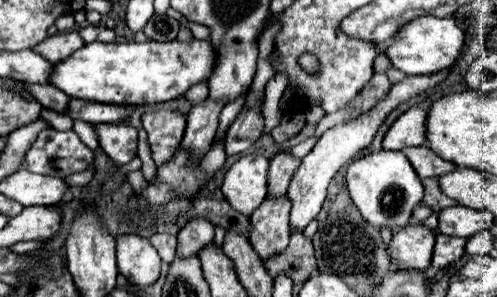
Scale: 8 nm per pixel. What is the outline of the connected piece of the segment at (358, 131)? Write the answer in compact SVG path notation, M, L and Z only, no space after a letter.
M438 72L438 74L430 74L430 76L408 76L408 78L404 78L402 82L394 84L392 90L390 90L390 94L388 94L370 114L364 114L364 116L360 116L358 120L346 122L346 124L342 124L342 126L330 128L330 130L326 130L326 132L318 138L318 142L316 142L316 146L310 150L310 154L302 158L300 168L292 174L292 180L290 180L290 186L288 186L288 194L286 194L286 196L288 196L288 200L292 200L292 212L290 212L292 232L302 232L302 230L310 224L310 220L316 218L316 214L320 212L322 202L324 202L324 198L326 198L326 188L328 188L332 176L334 176L350 158L354 158L360 150L364 150L364 148L372 142L372 138L374 138L376 130L380 128L382 120L386 118L386 114L388 114L390 110L394 110L398 104L402 104L404 100L408 100L408 98L412 98L412 96L416 96L416 94L420 94L420 92L436 86L440 80L446 78L446 74L448 74L448 72Z

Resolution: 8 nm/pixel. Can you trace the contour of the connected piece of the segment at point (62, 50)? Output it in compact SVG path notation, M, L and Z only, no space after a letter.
M70 30L70 32L58 32L54 36L48 36L34 50L40 56L44 56L48 62L60 64L62 60L72 56L72 52L76 52L80 46L84 46L84 40L80 40L78 30Z

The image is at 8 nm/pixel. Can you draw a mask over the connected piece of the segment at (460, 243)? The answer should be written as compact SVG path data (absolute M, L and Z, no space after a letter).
M438 234L436 236L436 246L434 246L434 256L432 256L432 268L442 272L450 266L454 266L466 252L466 240L464 238L452 238Z

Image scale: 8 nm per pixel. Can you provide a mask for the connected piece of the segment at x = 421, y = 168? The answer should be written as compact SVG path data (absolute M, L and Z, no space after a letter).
M426 144L416 146L416 148L404 148L402 150L406 154L406 158L410 160L412 168L416 170L416 174L420 178L430 178L430 176L442 176L448 174L456 168L456 164L442 160L440 156L436 156Z

